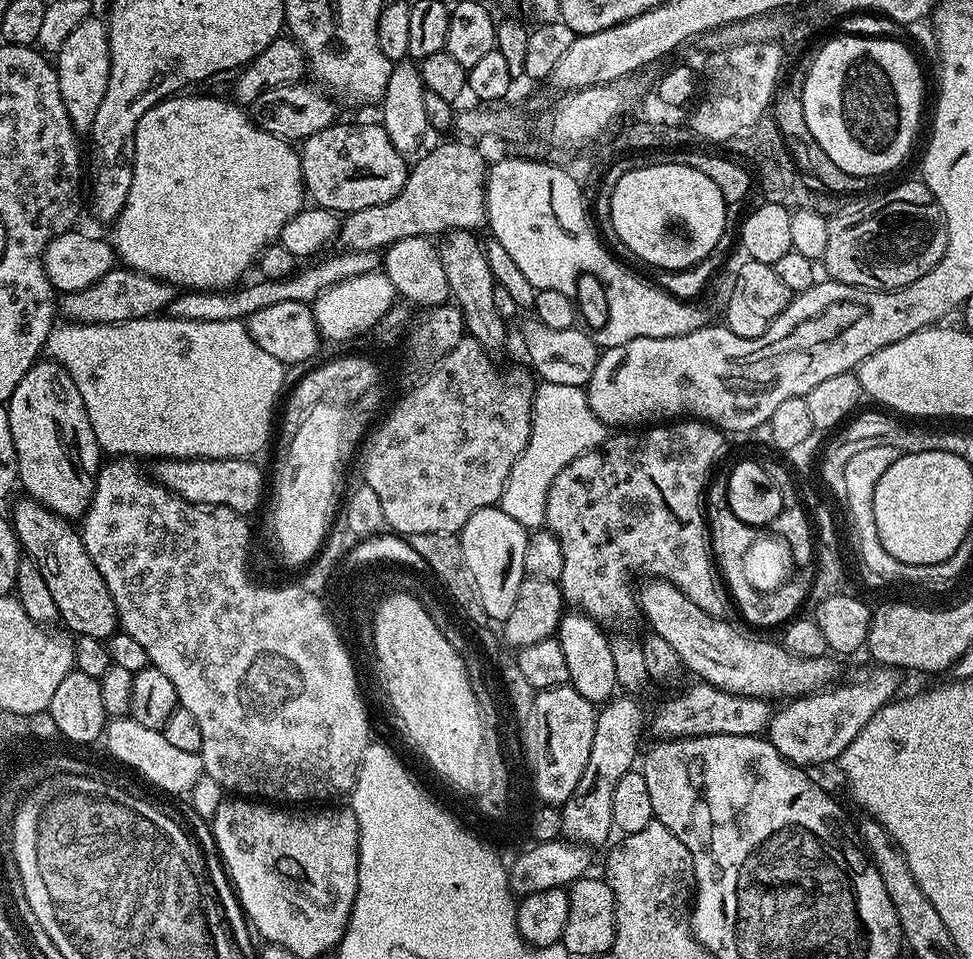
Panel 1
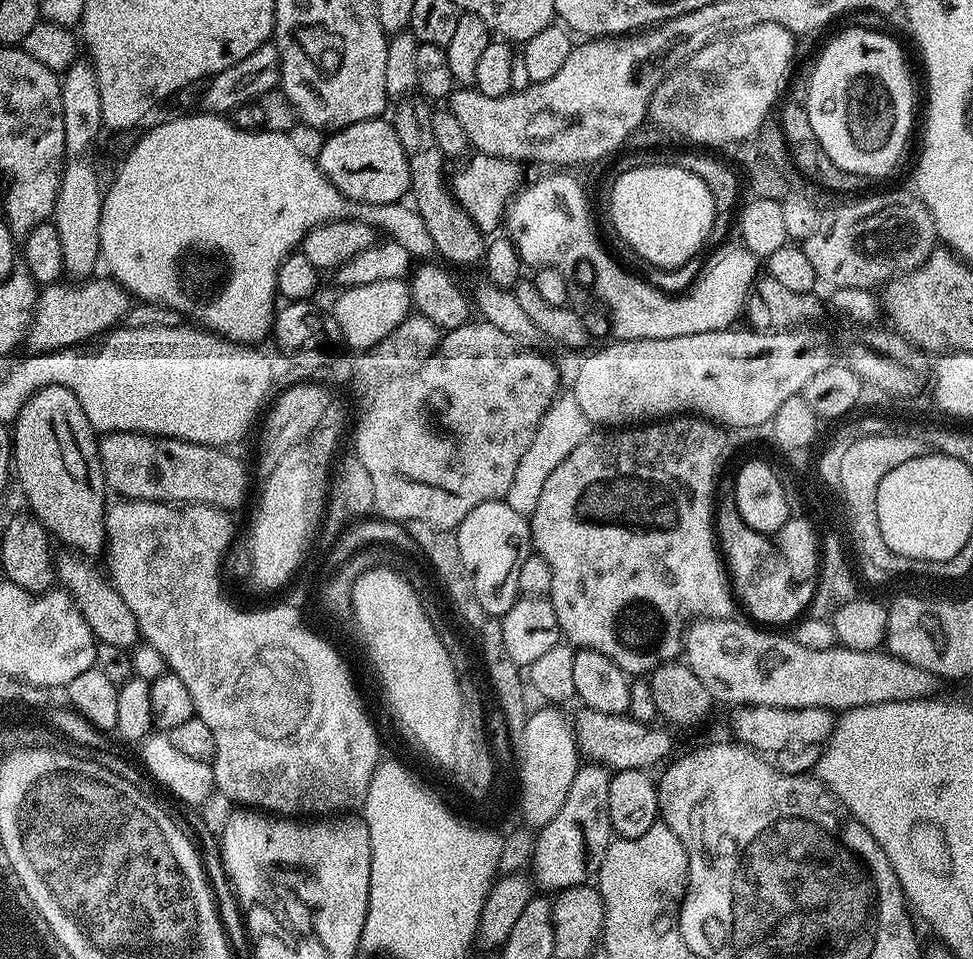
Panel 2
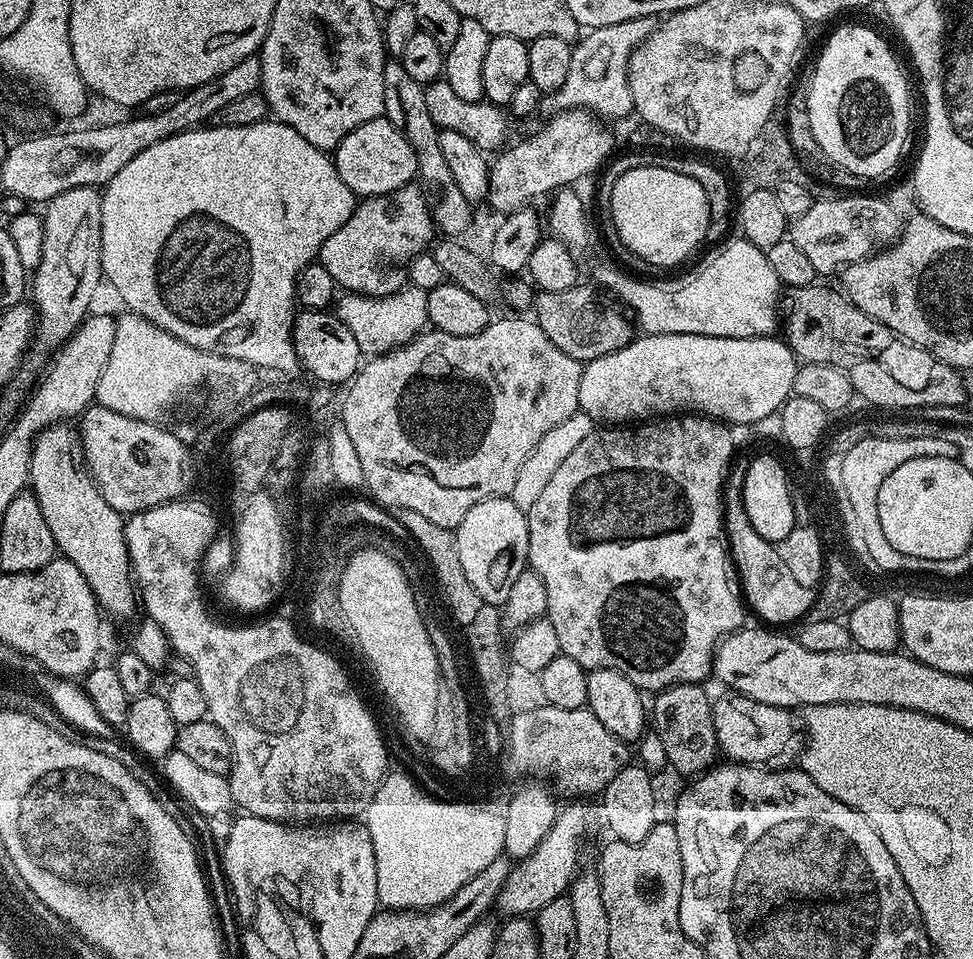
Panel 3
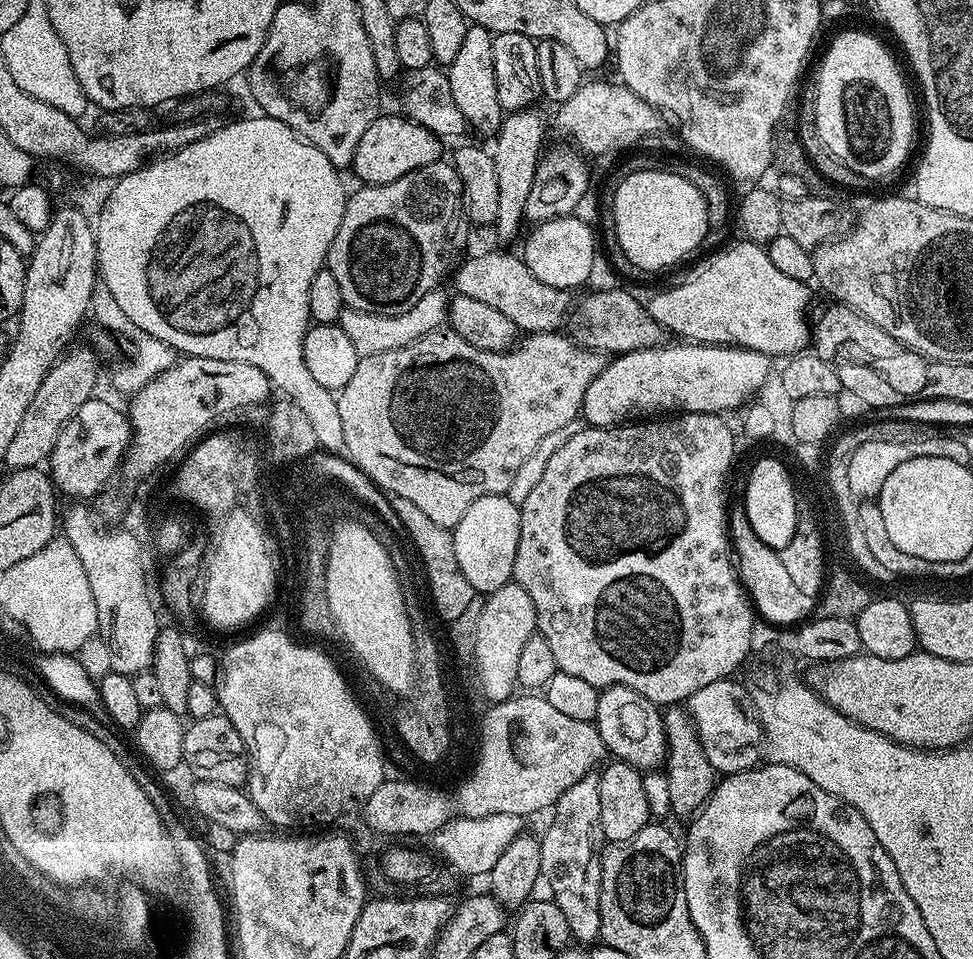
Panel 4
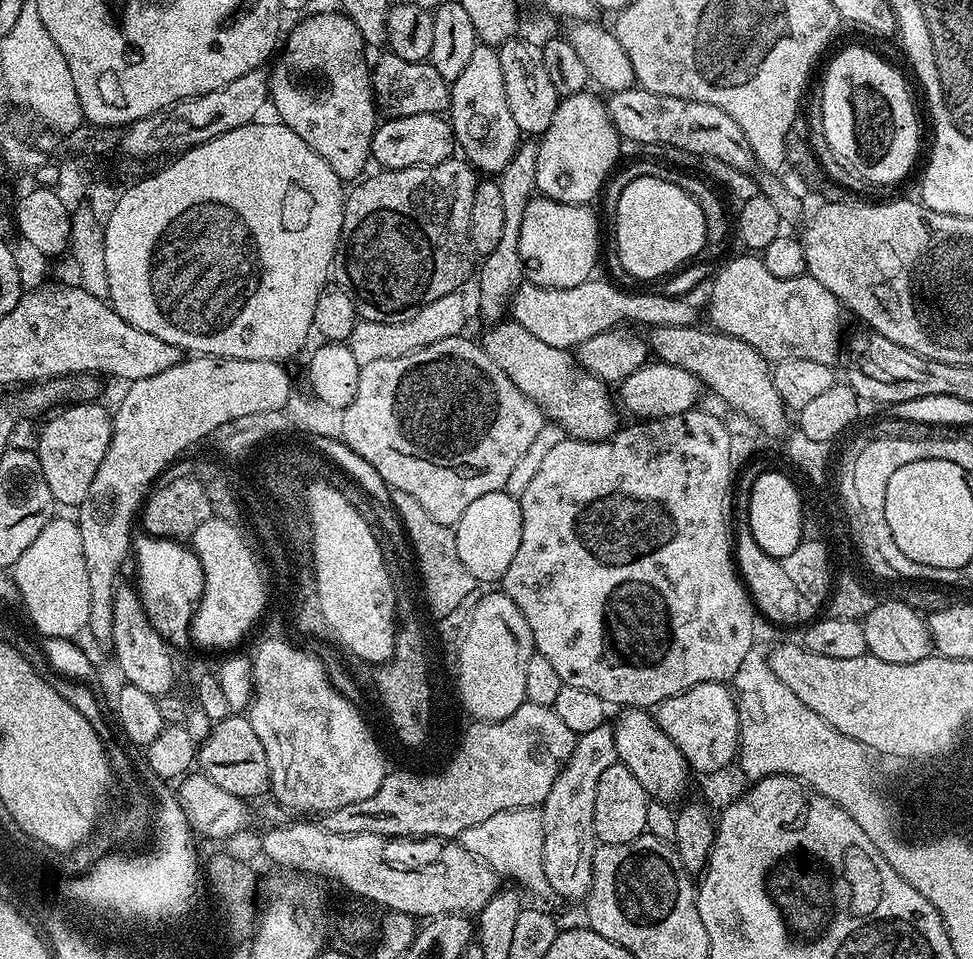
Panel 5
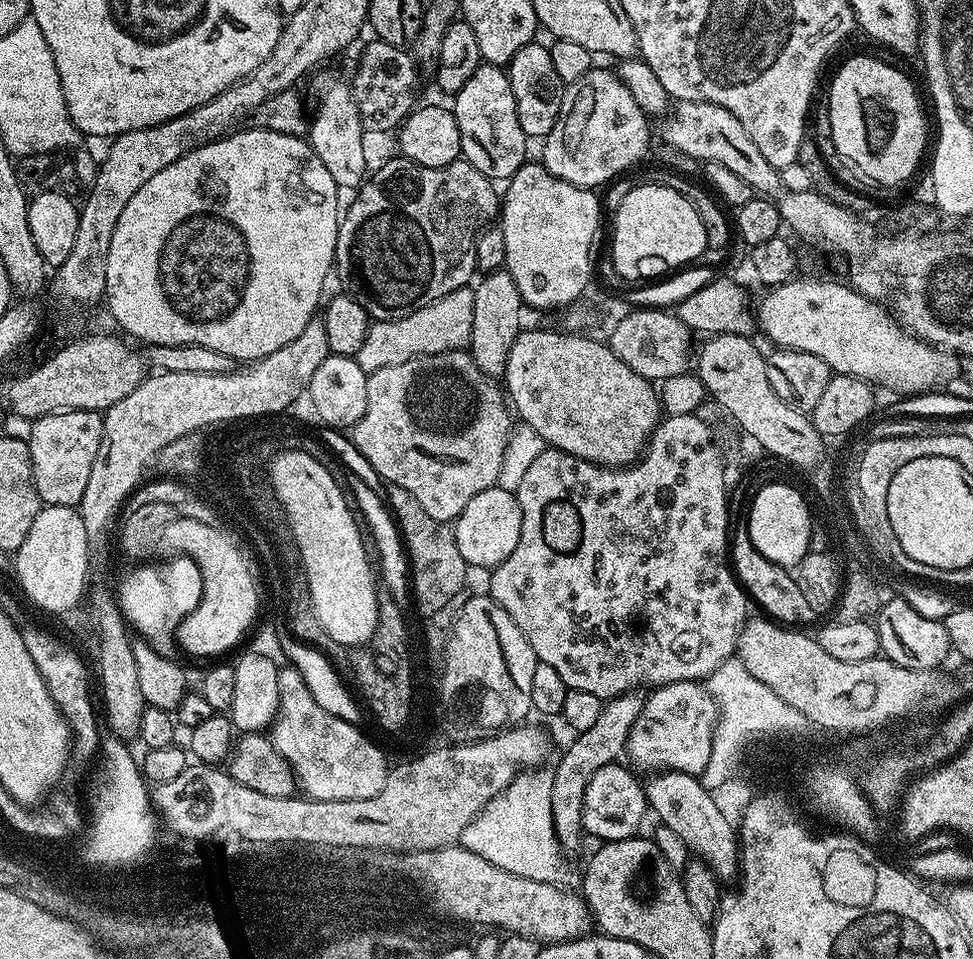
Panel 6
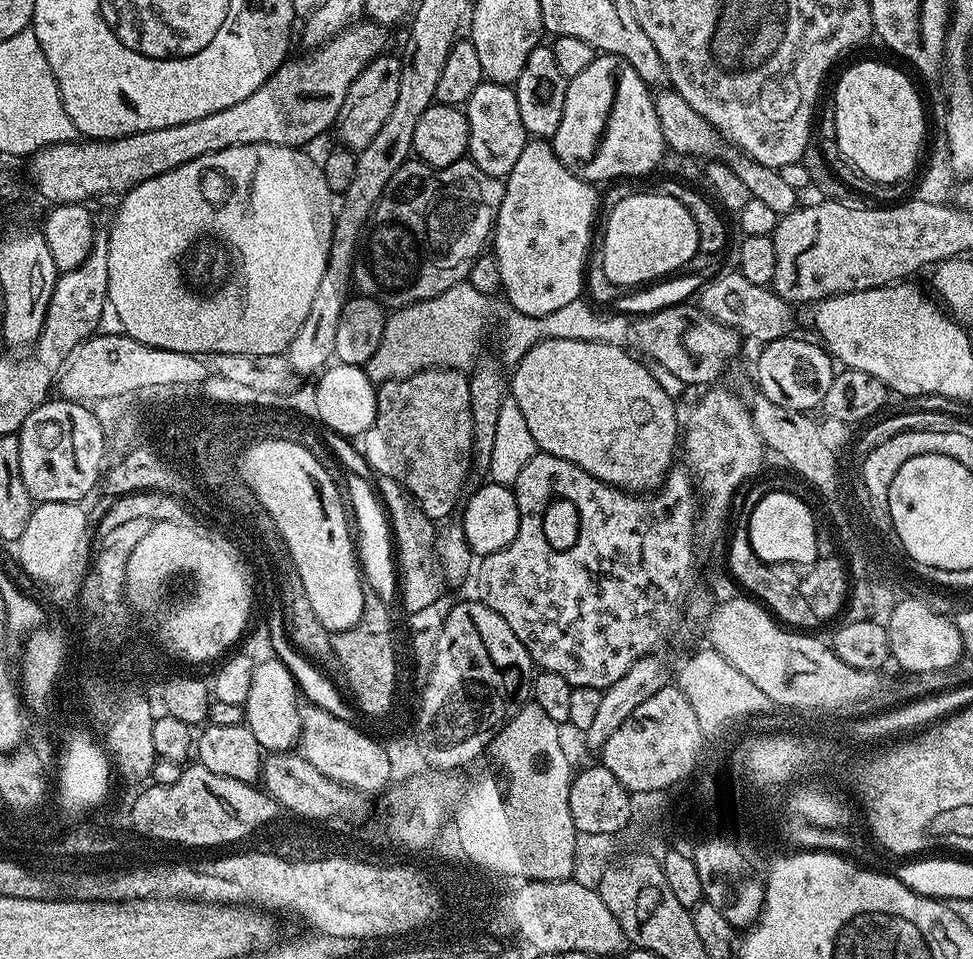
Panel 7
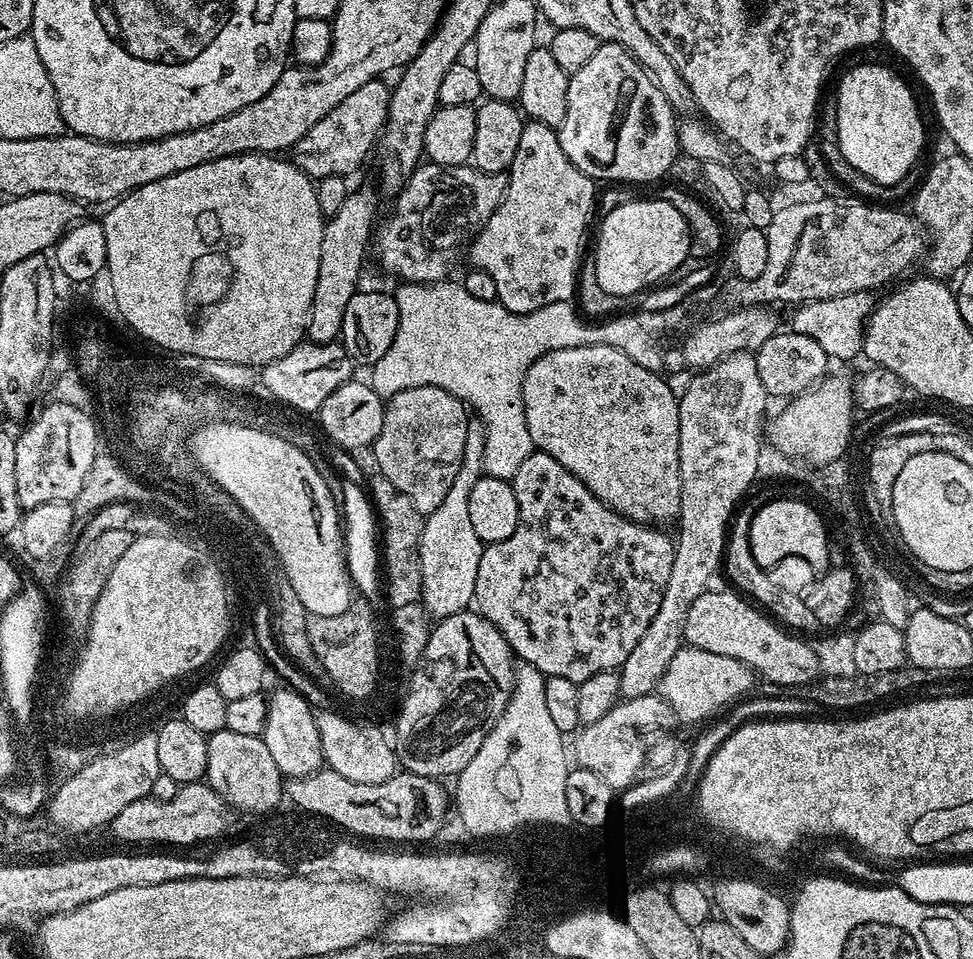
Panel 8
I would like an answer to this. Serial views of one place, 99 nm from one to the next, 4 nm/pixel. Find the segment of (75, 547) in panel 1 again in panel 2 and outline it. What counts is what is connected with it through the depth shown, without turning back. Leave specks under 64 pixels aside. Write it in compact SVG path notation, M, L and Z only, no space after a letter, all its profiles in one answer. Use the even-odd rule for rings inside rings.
M64 550L64 553L55 557L56 578L62 585L63 591L72 595L72 600L78 606L82 618L86 618L86 626L96 636L100 644L110 646L122 646L126 649L136 647L141 639L140 627L130 614L130 606L122 602L122 594L118 594L116 587L112 585L111 579L107 575L96 573L96 568L91 559L85 558L75 551ZM64 583L64 584L63 584Z

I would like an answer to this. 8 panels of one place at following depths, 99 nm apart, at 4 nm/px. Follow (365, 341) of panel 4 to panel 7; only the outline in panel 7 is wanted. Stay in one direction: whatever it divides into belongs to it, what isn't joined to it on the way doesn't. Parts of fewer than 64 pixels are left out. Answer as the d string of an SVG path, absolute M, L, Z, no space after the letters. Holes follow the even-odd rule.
M468 283L450 286L434 298L395 309L385 319L382 342L378 350L363 364L364 373L379 386L391 380L413 376L427 368L467 369L477 363L484 327L488 324L489 297L478 294Z

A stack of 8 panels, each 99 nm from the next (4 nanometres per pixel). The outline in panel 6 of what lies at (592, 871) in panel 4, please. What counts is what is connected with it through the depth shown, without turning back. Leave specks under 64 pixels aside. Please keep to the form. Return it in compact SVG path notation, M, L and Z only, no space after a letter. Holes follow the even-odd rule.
M627 692L624 696L607 701L602 714L598 714L594 721L594 726L579 733L575 737L576 741L561 754L556 768L551 769L550 810L554 818L556 841L565 853L578 851L580 843L586 840L582 822L582 797L586 794L586 785L590 783L590 778L594 778L596 771L602 770L602 766L617 763L625 755L630 726L634 726L644 702L645 697L636 692Z

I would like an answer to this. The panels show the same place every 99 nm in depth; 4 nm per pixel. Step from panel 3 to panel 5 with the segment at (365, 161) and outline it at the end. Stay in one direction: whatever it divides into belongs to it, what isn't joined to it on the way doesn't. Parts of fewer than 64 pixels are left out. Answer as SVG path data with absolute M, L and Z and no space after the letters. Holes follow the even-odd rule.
M427 112L426 114L410 114L409 116L393 116L379 121L372 135L372 155L371 159L376 160L381 169L402 170L403 168L429 168L438 166L442 162L453 159L457 151L456 135L452 132L452 125L443 115L437 112Z

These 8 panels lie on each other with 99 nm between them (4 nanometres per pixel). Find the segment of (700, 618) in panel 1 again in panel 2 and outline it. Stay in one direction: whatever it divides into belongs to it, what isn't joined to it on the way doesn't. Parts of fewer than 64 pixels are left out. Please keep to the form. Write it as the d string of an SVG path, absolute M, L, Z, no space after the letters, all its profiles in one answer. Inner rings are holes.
M737 618L693 619L683 636L683 655L688 667L702 678L702 686L710 690L713 701L731 706L761 704L775 708L827 708L847 710L871 704L927 700L935 697L938 677L922 670L887 650L859 652L843 646L830 650L806 650L791 635L775 636L775 631L765 630L755 623L743 624Z

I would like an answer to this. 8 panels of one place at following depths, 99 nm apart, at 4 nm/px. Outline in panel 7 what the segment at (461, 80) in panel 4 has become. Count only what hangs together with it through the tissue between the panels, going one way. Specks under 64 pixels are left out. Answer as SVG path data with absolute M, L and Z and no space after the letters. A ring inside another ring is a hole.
M485 80L474 90L474 94L470 94L463 110L470 126L467 159L486 174L507 178L530 139L526 126L522 126L522 118L518 115L515 87Z

